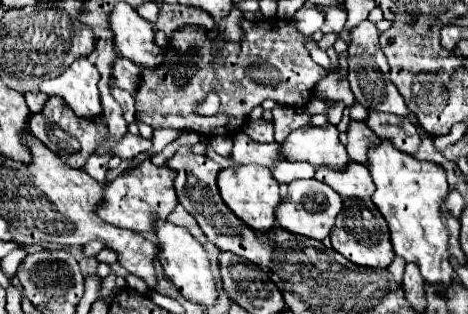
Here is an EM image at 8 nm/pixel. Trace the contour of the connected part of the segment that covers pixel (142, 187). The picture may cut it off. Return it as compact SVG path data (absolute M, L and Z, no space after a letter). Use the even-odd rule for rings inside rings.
M145 160L141 166L137 166L131 172L119 174L107 188L103 204L99 206L97 214L119 228L127 228L133 232L153 232L157 220L165 220L177 206L177 194L175 194L175 170L169 166L155 166L151 160Z

